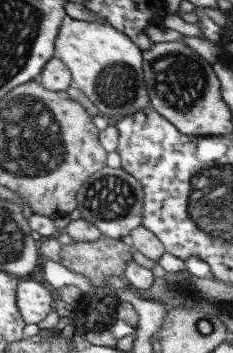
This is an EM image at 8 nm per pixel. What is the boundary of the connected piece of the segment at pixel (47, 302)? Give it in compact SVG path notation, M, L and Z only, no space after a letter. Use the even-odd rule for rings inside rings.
M32 278L19 284L18 301L19 309L28 324L40 324L50 312L54 311L52 292Z

